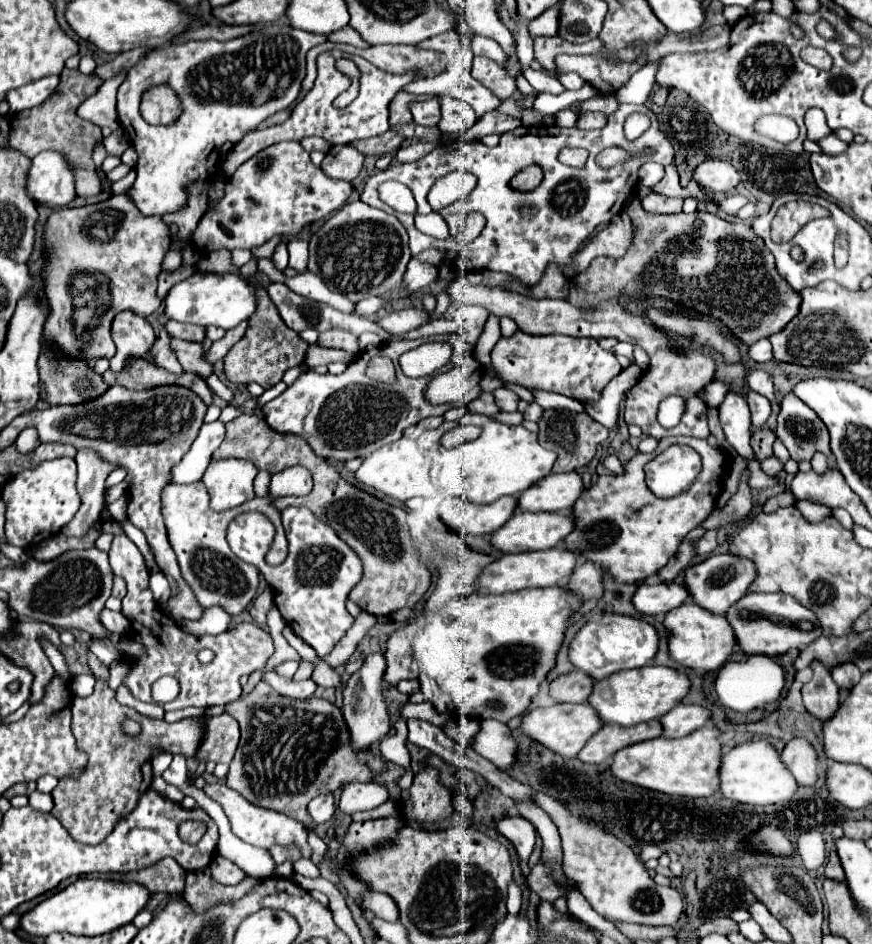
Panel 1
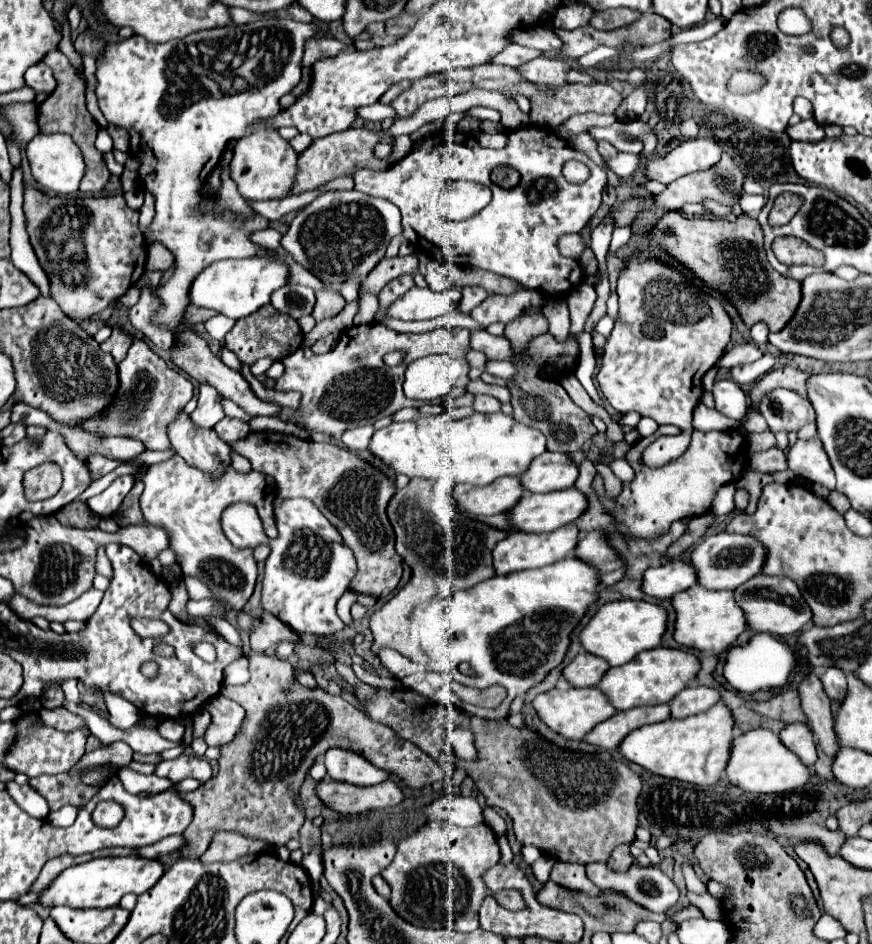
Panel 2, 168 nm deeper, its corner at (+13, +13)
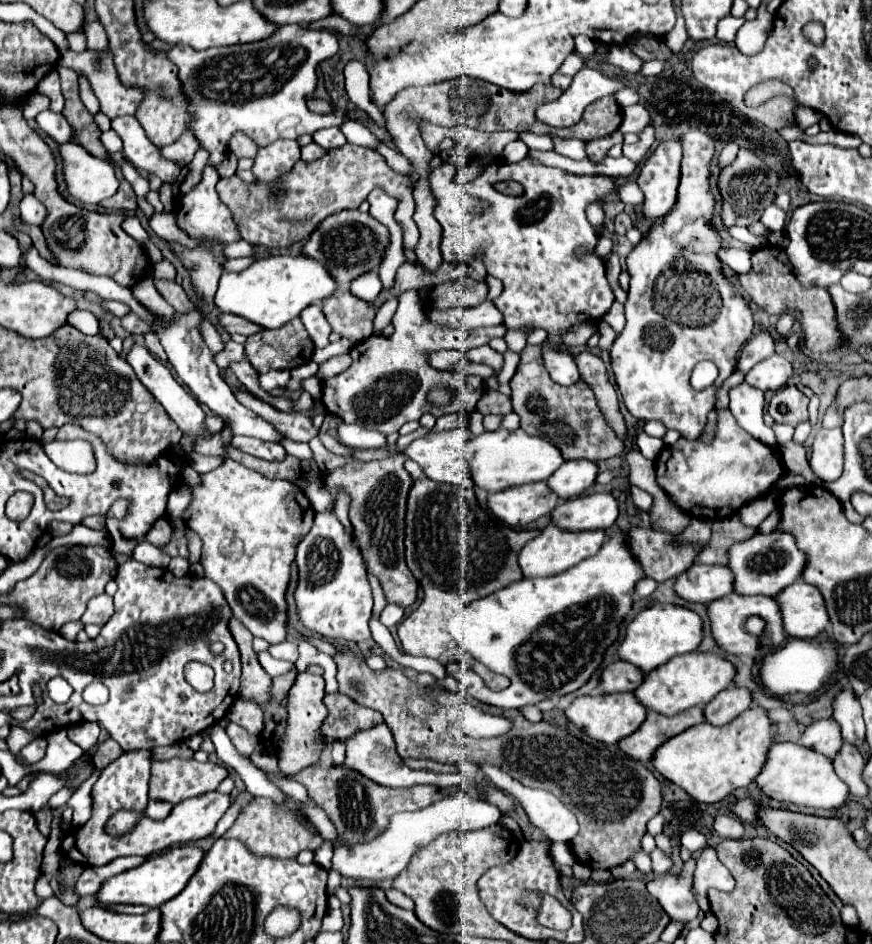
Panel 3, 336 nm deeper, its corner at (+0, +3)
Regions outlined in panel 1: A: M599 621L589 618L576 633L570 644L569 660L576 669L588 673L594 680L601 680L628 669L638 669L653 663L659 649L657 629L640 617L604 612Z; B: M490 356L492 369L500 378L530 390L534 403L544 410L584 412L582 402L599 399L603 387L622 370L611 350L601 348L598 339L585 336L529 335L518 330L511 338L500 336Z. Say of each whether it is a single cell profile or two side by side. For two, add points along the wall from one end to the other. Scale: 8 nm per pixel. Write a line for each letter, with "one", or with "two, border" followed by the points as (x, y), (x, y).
A: one
B: two, border (530, 390), (542, 389), (560, 393), (581, 402)

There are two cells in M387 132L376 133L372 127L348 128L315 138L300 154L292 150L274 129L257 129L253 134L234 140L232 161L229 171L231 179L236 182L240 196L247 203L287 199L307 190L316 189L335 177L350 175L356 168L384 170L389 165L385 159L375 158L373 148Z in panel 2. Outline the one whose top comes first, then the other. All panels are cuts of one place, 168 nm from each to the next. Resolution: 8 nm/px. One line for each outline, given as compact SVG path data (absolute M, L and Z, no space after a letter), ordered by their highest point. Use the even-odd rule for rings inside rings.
M367 126L363 128L350 127L348 130L341 130L323 138L315 138L310 146L298 155L299 171L296 175L294 194L298 195L307 190L316 189L335 177L350 175L356 168L384 170L389 164L385 159L375 158L373 148L386 135L385 131L376 133L372 127Z
M257 129L253 134L234 140L232 161L229 171L231 179L236 182L240 196L247 203L287 199L294 195L299 171L298 155L292 150L287 140L284 140L274 129Z

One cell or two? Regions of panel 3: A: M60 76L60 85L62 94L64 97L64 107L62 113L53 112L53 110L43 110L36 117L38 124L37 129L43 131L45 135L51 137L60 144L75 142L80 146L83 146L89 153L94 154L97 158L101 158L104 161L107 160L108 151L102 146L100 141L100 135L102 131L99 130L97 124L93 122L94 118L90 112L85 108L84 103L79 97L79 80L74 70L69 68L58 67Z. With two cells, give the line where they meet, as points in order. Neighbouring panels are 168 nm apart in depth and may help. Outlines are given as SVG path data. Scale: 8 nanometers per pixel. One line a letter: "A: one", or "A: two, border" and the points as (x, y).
A: two, border (62, 112), (62, 115), (73, 129), (75, 141)

